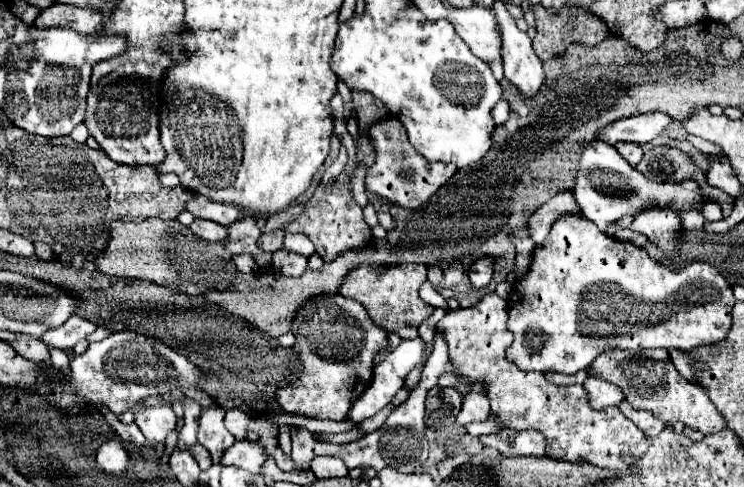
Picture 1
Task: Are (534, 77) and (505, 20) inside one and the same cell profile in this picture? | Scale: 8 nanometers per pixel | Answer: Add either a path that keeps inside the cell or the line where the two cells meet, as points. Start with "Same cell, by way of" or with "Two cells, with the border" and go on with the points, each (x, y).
Same cell, by way of (518, 53)

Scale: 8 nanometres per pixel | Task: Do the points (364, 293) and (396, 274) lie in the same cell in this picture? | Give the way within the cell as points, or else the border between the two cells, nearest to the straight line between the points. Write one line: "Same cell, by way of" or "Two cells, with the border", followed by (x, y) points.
Same cell, by way of (381, 285)

